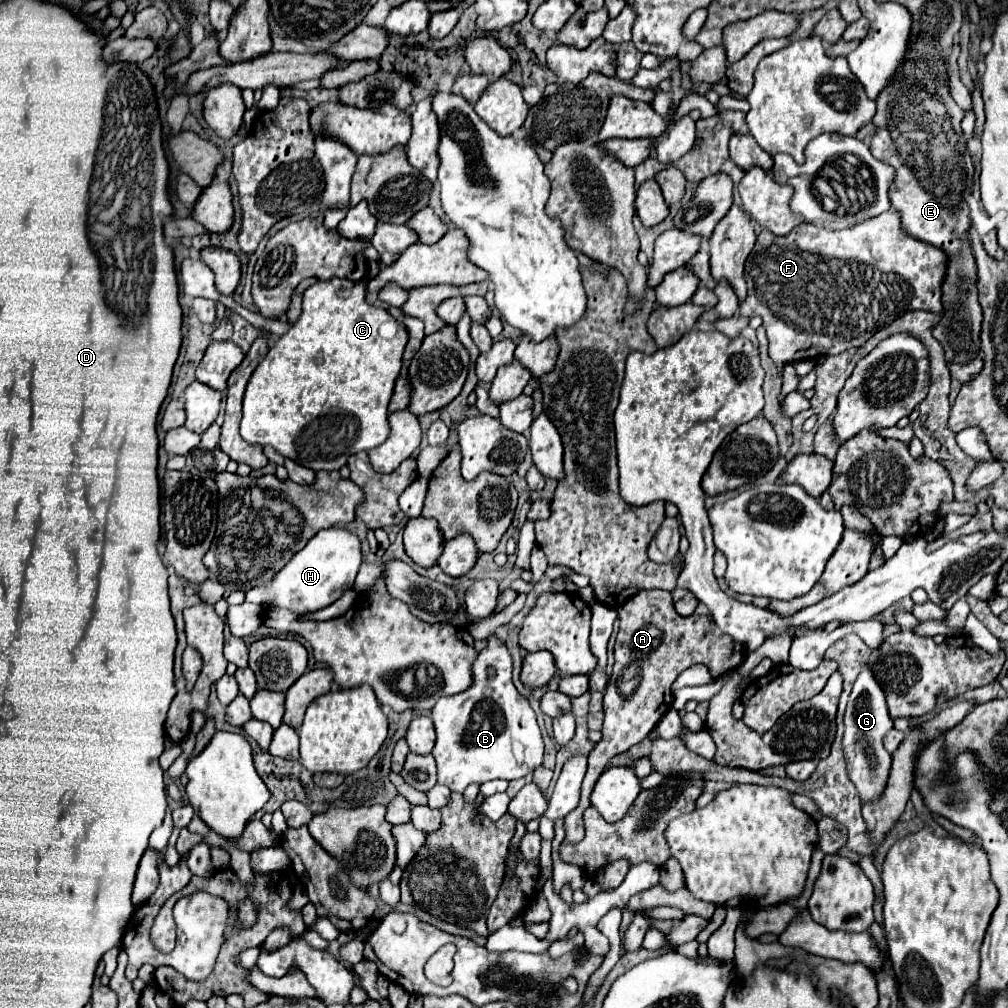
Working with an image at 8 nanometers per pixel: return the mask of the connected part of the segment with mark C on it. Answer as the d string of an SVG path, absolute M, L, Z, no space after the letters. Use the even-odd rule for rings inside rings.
M341 279L313 283L305 291L301 317L269 349L247 383L241 437L251 445L271 445L279 455L299 461L299 465L313 471L339 471L349 455L369 451L387 439L387 405L401 371L407 337L402 323L365 299L365 283L347 283ZM341 285L351 289L349 297L337 293Z

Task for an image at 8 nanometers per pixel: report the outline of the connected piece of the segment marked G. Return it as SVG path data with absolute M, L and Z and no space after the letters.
M865 667L859 673L857 681L853 683L853 691L849 695L849 703L847 703L847 711L845 711L845 737L843 737L843 753L845 753L845 761L847 761L847 773L861 795L861 803L877 801L885 789L885 781L887 781L889 769L891 769L891 755L883 747L883 735L889 729L893 729L893 721L887 711L885 693L883 693L881 685L877 683L875 675L871 673L871 669Z

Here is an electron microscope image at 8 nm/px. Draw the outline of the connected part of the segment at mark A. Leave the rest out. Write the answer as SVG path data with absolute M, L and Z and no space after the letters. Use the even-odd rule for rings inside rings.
M641 591L627 599L619 609L619 633L615 643L615 665L603 695L603 737L589 753L589 767L581 785L579 805L565 817L567 837L565 843L583 839L583 811L589 807L589 797L595 781L603 773L607 761L647 737L649 731L671 709L671 685L673 681L693 665L705 665L713 679L733 671L731 657L735 641L723 633L709 613L695 613L691 617L677 615L669 591ZM621 689L631 689L631 695L623 695Z

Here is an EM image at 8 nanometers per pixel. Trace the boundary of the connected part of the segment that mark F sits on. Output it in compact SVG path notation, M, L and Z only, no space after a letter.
M895 209L851 229L827 231L803 223L787 237L763 231L753 249L753 277L747 281L751 293L747 293L747 305L741 305L739 313L763 317L769 357L777 373L783 375L783 365L787 363L861 347L879 329L907 311L923 309L941 315L945 311L941 287L947 263L945 251L901 229L901 217Z

